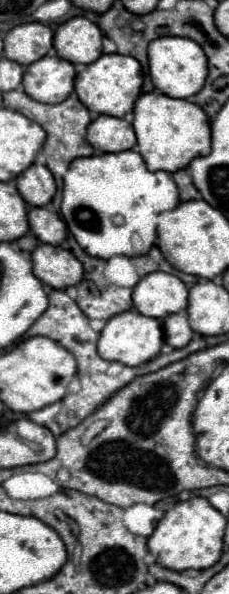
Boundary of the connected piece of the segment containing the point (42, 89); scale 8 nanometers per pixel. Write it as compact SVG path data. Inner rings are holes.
M45 55L37 63L31 63L23 75L25 93L39 103L61 103L73 91L75 69L69 61Z

